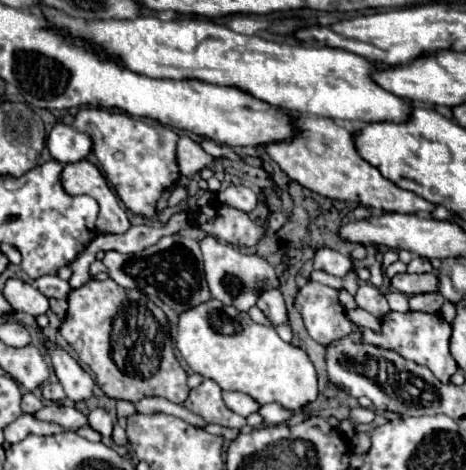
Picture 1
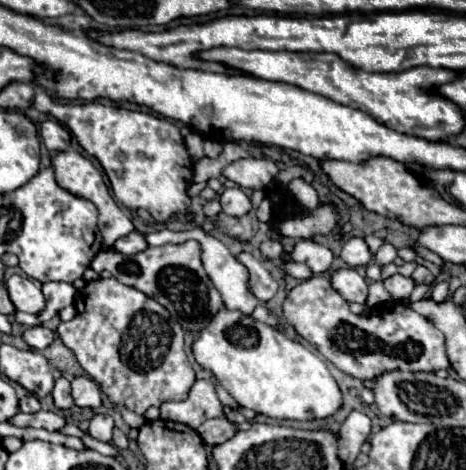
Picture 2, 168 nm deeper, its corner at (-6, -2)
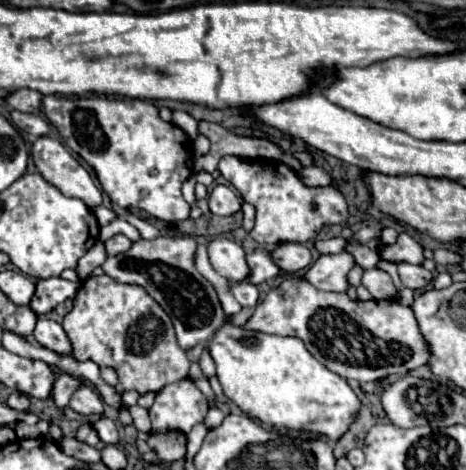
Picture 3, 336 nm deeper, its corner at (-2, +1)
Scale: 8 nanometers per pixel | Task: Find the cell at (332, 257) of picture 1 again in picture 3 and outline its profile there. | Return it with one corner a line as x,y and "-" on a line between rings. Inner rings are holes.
281,243
271,251
271,259
279,269
295,273
311,265
311,251
303,243

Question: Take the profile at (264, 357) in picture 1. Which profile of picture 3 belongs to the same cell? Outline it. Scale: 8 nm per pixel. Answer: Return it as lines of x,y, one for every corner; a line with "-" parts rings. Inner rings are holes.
225,323
215,337
209,339
209,351
225,397
265,425
307,431
337,441
361,411
361,399
349,383
323,367
297,337
245,331
243,327

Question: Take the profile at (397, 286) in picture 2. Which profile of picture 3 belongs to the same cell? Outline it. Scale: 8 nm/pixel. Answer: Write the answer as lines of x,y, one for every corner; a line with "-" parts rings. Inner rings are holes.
369,269
363,273
361,285
371,293
373,299
395,299
397,291
391,277
381,269

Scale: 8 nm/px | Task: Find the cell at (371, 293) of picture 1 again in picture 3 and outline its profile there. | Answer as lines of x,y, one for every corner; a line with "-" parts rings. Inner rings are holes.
349,251
339,255
321,255
303,275
311,285
323,291
347,291
347,273
355,265
355,257

